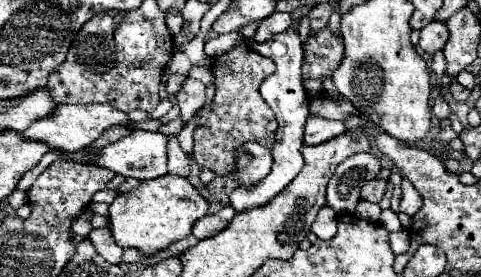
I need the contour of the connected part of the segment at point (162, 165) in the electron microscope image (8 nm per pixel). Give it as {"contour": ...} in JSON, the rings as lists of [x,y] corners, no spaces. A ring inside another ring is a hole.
{"contour":[[[132,130],[126,138],[108,144],[100,150],[76,150],[76,152],[64,152],[64,150],[56,150],[64,160],[70,162],[88,162],[88,164],[96,164],[102,168],[108,168],[116,174],[128,176],[128,178],[138,178],[138,180],[150,180],[150,178],[160,178],[166,174],[166,142],[168,138],[160,132],[146,132],[146,130]]]}

